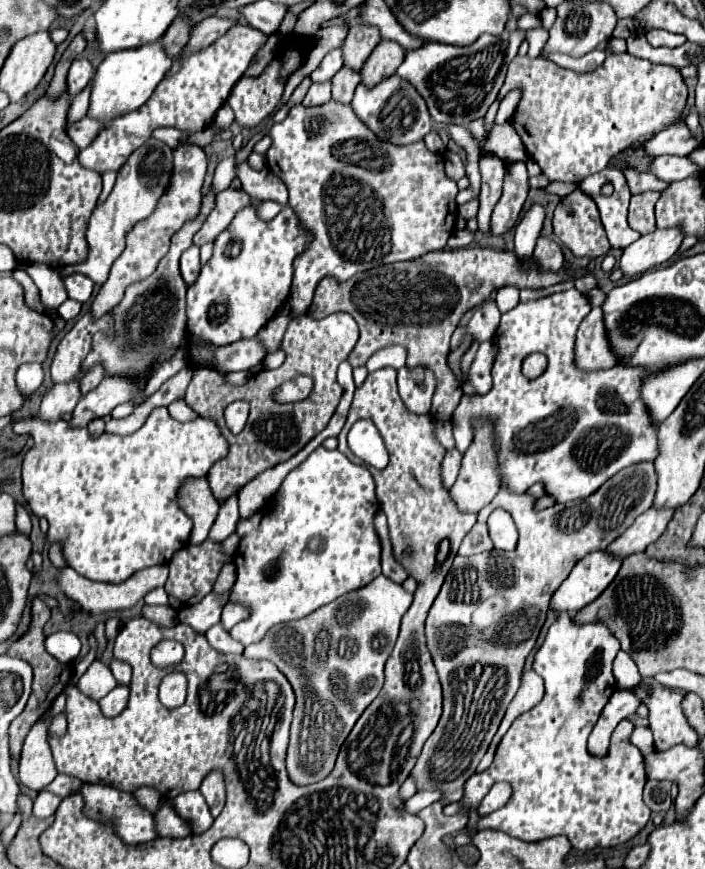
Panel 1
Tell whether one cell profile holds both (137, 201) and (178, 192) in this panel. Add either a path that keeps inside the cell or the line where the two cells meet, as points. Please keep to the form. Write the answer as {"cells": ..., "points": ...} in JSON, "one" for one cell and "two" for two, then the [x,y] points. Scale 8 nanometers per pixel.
{"cells":"two","points":[[133,229],[137,223],[140,223],[140,220],[148,219],[155,212],[158,200],[166,193],[166,188],[169,188],[174,165]]}

